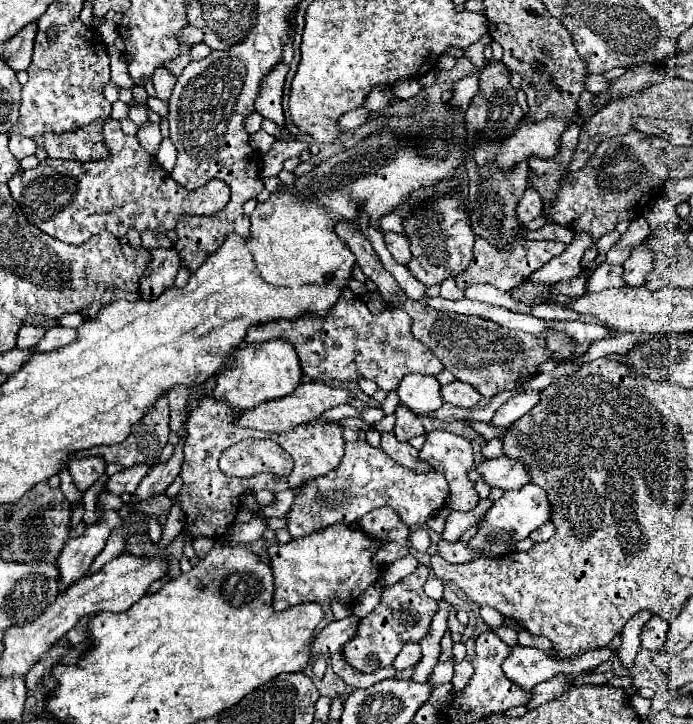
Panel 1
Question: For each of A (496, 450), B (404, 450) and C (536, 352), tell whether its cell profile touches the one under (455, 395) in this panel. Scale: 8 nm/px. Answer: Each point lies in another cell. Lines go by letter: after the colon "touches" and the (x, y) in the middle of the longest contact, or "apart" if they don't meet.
A: apart
B: apart
C: touches (471, 385)

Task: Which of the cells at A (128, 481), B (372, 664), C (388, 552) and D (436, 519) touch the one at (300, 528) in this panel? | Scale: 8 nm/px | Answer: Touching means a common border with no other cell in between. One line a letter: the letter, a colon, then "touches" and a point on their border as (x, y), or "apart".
A: apart
B: apart
C: touches (392, 509)
D: touches (433, 513)

